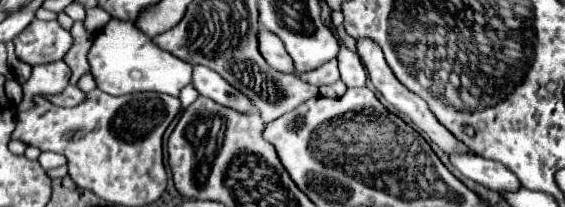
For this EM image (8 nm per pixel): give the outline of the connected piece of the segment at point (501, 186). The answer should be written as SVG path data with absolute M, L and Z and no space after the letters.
M451 153L449 161L461 175L493 191L515 191L521 187L519 179L501 163L487 161L473 153Z

